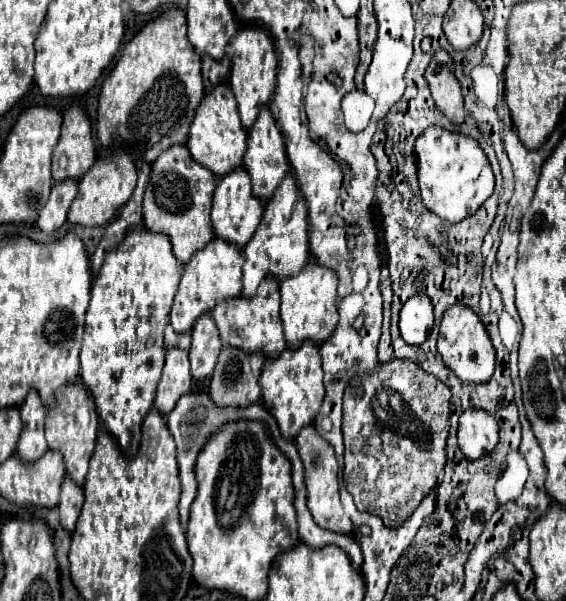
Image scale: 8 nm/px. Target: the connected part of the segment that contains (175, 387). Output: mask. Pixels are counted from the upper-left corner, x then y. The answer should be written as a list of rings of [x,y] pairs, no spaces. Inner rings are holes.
[[[168,347],[162,379],[156,389],[154,407],[158,407],[162,415],[168,415],[168,411],[174,409],[178,397],[190,389],[192,389],[192,375],[190,375],[188,351],[180,347]]]

